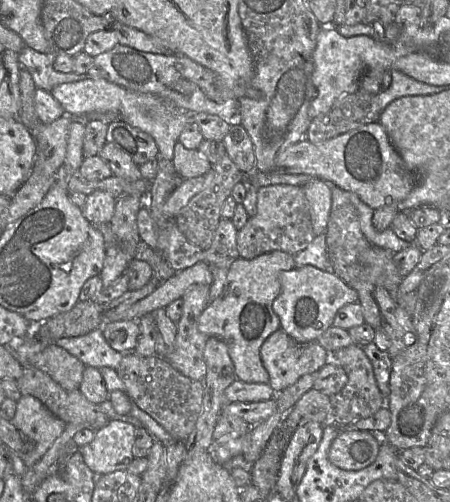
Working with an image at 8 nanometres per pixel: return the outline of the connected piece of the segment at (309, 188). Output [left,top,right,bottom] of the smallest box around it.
[302,178,334,236]

